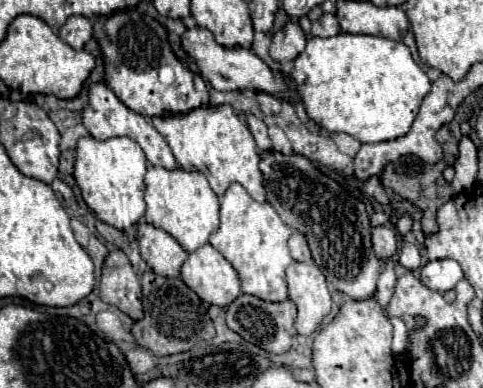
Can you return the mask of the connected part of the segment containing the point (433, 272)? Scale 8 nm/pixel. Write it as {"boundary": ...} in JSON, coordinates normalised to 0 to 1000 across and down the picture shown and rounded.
{"boundary":[[[913,668],[892,673],[872,688],[872,724],[888,745],[905,755],[921,755],[946,735],[946,724],[959,719],[959,693],[938,668]]]}

